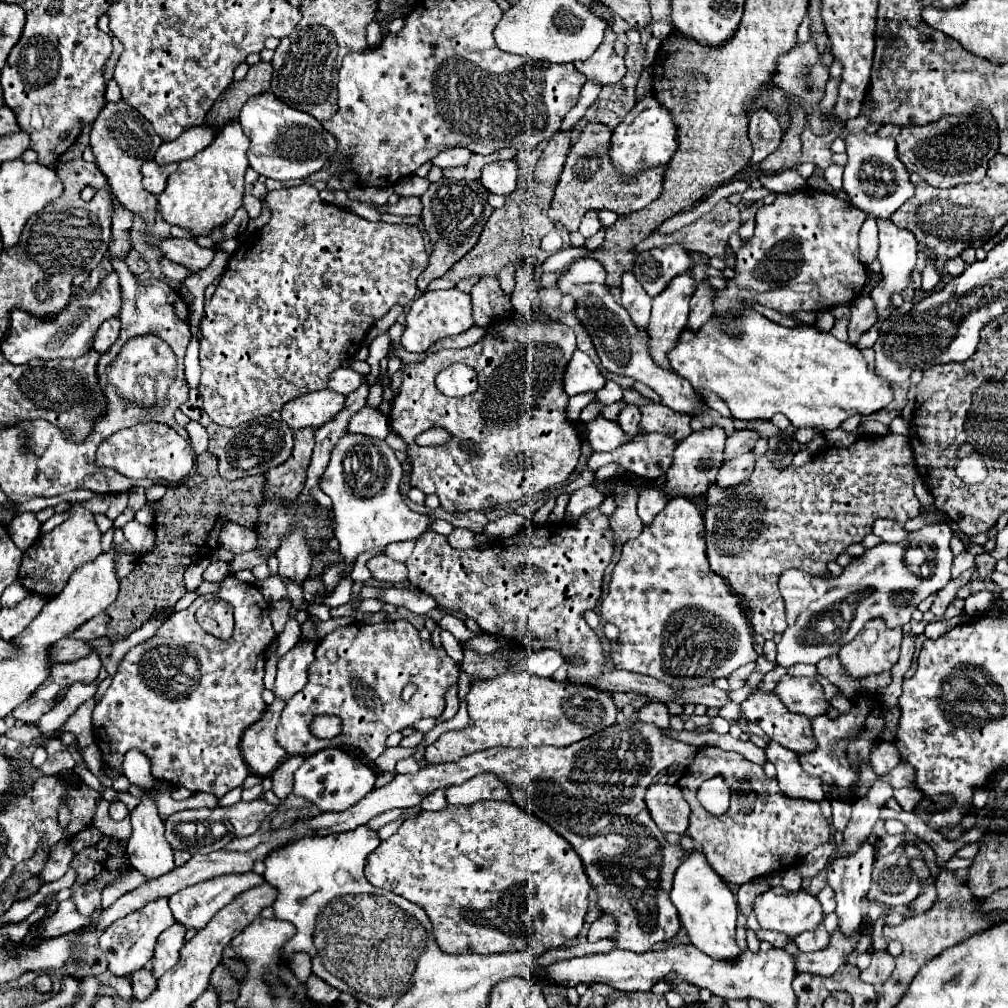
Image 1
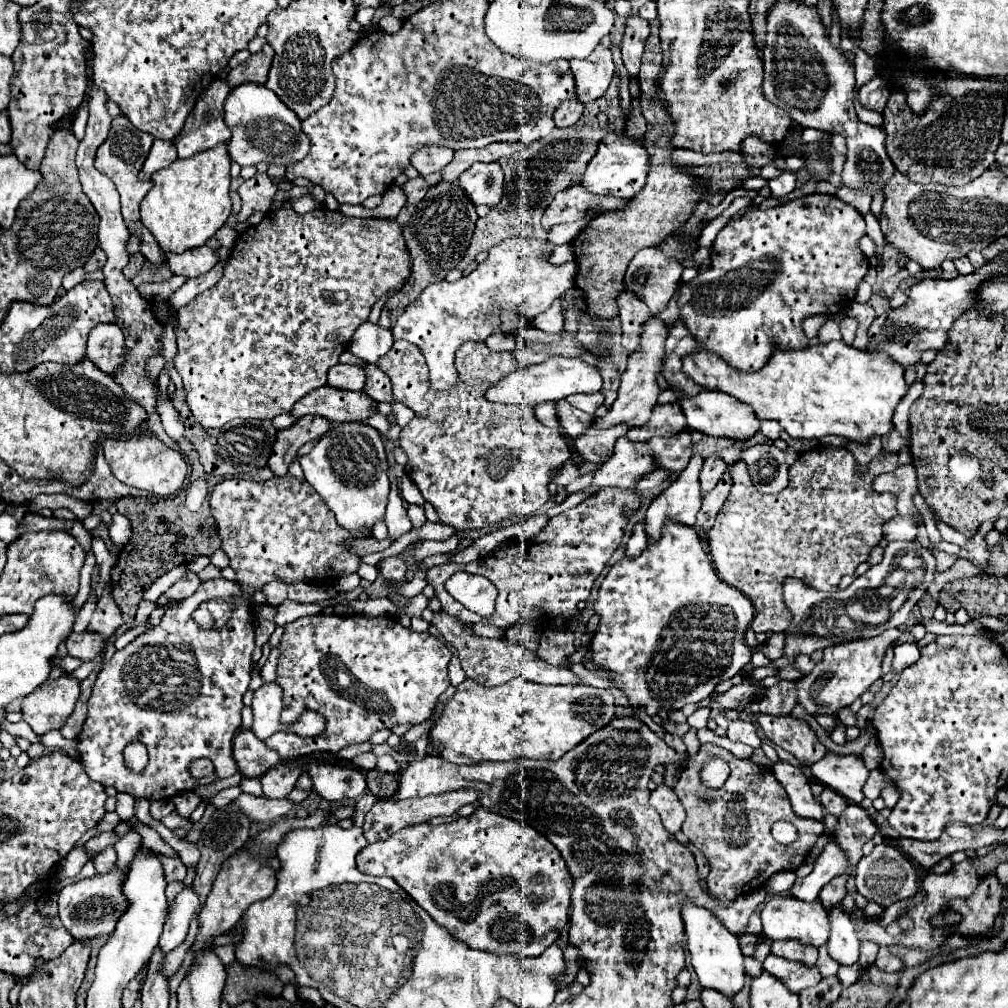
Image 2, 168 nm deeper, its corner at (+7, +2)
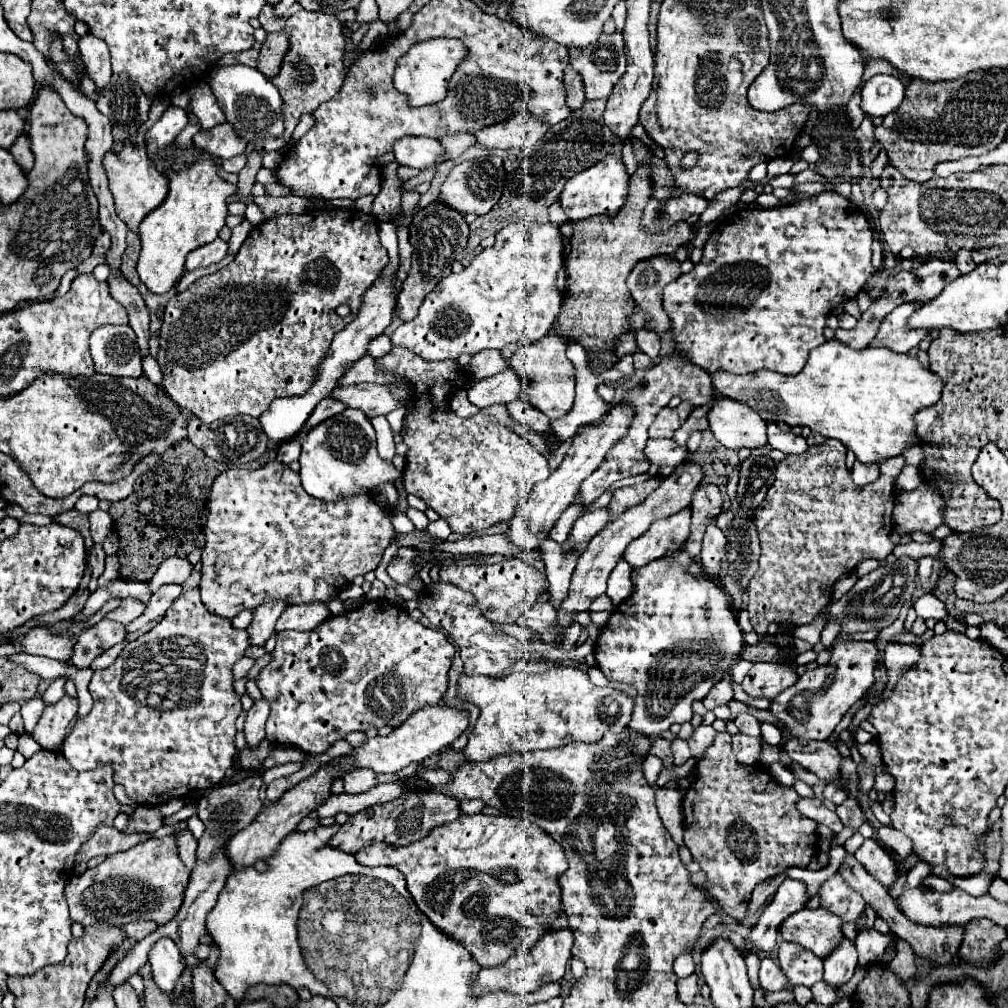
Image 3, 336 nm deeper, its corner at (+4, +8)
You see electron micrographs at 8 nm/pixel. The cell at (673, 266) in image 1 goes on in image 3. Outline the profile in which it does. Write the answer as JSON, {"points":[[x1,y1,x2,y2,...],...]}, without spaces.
{"points":[[656,256,634,266,628,290,636,306,650,316,650,328,660,336,670,330,670,320,662,308,662,290,680,276,680,262,672,256]]}

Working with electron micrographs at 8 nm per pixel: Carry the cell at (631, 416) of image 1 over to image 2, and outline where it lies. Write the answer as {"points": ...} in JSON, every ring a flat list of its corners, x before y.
{"points":[[623,436,623,438,617,438,611,458,593,472,591,486,627,490,639,476,651,470,655,470,651,450]]}

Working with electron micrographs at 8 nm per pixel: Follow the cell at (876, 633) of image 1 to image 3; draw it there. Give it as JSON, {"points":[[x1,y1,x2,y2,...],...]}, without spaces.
{"points":[[836,642,832,660,826,666,806,670,794,686,770,700,768,710,782,726,782,734,798,738,802,744,810,740,826,740,852,704,872,688,876,656,878,650,874,642]]}

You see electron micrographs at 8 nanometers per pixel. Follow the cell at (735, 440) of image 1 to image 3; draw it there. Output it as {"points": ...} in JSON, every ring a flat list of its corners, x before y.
{"points":[[700,484,692,496,690,508,692,508,692,526,690,526,690,536,684,542,684,548,686,552,690,552,690,556,696,558,700,554,702,536,706,532,706,520,722,512,720,488,714,484]]}

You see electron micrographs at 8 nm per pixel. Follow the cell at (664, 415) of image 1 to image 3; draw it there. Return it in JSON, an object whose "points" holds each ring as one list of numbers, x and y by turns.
{"points":[[682,402,678,408,662,408,648,428,650,438,672,438,674,432,684,424,684,420,690,416,692,406]]}

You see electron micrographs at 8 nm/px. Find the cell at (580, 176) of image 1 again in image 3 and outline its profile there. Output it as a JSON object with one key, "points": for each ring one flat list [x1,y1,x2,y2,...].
{"points":[[556,202,556,204,552,204,550,206,550,222,554,224,554,226,560,226,560,224,564,224,564,222,568,222,568,216,564,214,564,210,560,208,560,204]]}

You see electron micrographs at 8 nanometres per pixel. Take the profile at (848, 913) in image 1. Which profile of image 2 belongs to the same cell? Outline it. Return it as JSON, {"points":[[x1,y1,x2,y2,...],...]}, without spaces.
{"points":[[835,904,829,908,829,942,827,950,831,958,835,958,839,964,853,964,859,960,859,940,855,936,855,924,853,916,845,912,841,904]]}

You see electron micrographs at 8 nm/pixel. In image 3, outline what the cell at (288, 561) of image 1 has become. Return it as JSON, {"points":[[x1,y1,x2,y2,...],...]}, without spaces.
{"points":[[268,602,254,610,254,618,246,628,252,646,264,646,266,640,274,632,274,624,278,616,284,612,284,602]]}

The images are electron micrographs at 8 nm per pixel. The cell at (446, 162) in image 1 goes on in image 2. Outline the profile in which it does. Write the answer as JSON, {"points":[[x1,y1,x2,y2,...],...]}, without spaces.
{"points":[[423,146,411,156,411,164,419,170,421,176,439,172,443,166,447,166,453,160,453,150,441,148,441,146]]}

